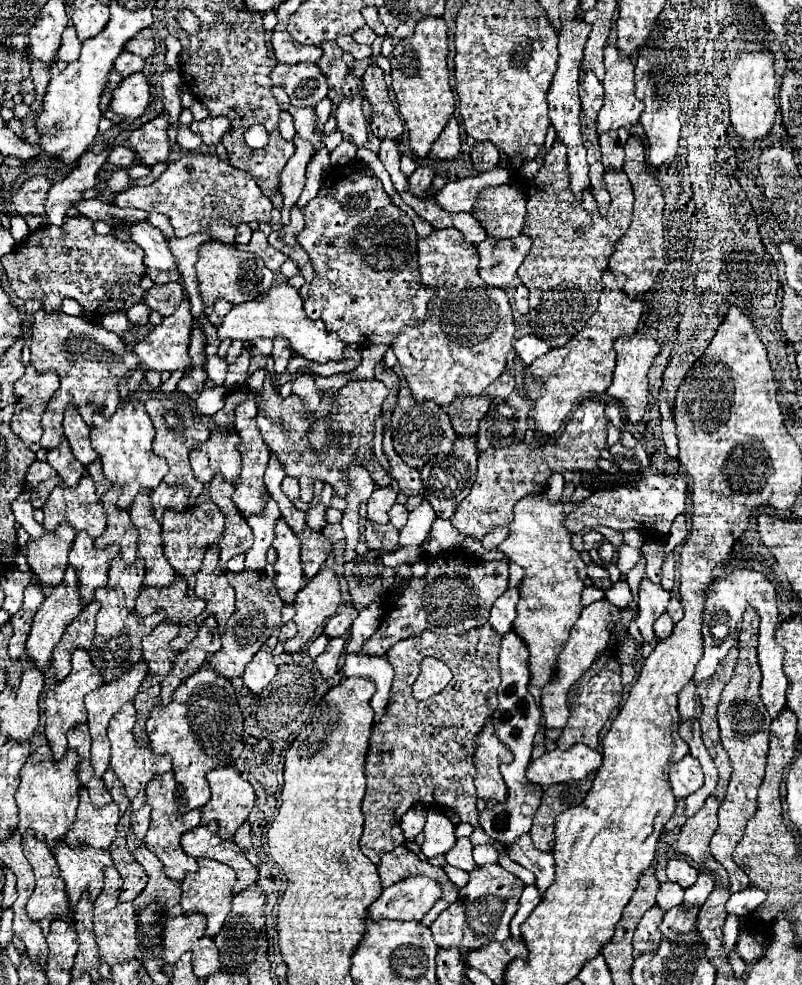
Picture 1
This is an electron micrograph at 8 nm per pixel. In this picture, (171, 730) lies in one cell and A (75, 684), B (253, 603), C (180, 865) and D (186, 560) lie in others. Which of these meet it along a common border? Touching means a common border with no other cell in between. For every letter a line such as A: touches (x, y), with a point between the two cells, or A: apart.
A: apart
B: touches (217, 673)
C: touches (175, 793)
D: apart

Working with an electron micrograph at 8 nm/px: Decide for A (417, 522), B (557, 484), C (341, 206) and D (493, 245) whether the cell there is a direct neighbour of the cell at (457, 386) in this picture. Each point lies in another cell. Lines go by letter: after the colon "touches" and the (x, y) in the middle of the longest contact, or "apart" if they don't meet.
A: apart
B: apart
C: touches (421, 284)
D: touches (480, 274)

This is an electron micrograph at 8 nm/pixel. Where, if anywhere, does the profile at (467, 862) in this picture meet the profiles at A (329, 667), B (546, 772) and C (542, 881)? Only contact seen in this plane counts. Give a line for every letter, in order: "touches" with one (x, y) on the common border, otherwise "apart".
A: apart
B: apart
C: apart

